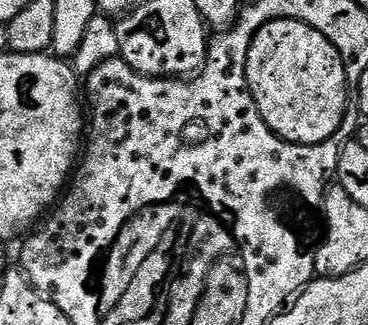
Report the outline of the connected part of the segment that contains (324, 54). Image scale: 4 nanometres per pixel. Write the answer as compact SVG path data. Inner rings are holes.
M290 18L266 22L257 31L252 45L249 46L246 76L261 119L277 136L289 143L320 144L331 139L343 123L349 103L349 91L341 48L328 41L319 30L313 29L306 22Z

